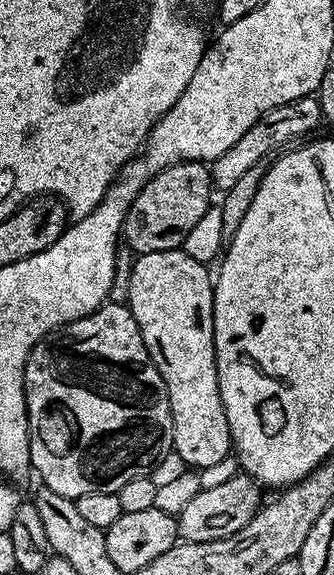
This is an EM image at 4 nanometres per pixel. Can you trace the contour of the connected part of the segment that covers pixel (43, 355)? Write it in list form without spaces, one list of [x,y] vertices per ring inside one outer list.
[[[109,301],[94,313],[90,313],[85,319],[79,319],[73,323],[67,323],[65,327],[57,327],[55,331],[46,336],[30,353],[30,357],[24,366],[24,396],[26,397],[26,409],[28,410],[28,436],[30,437],[30,461],[32,471],[40,474],[40,483],[48,487],[54,493],[70,500],[76,500],[85,493],[116,493],[126,485],[126,481],[134,481],[134,477],[149,474],[152,466],[173,450],[172,438],[172,414],[170,413],[170,401],[166,393],[166,385],[162,381],[162,373],[154,365],[146,345],[142,341],[142,333],[138,329],[138,321],[134,321],[132,310],[123,302]]]

